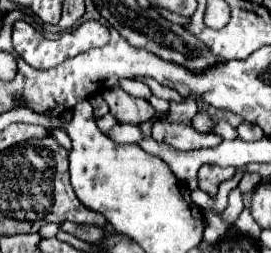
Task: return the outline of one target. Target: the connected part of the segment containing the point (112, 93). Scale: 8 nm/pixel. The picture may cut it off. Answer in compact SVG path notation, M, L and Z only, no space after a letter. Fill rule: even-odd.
M113 87L107 89L103 93L105 103L111 109L111 115L119 121L119 123L131 123L131 125L141 125L145 121L151 121L155 117L165 119L169 113L157 113L149 101L145 99L137 99L127 95L121 87Z

